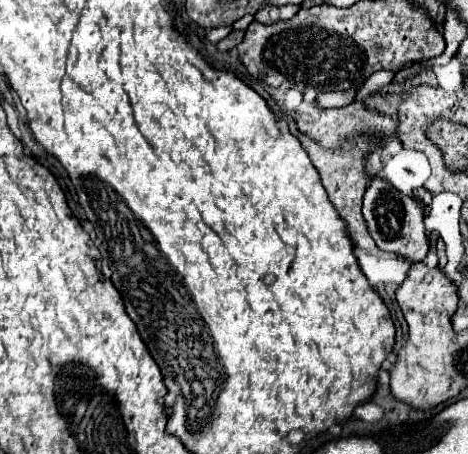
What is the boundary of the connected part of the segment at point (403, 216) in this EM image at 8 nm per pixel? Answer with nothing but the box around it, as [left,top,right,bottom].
[363,179,429,263]

